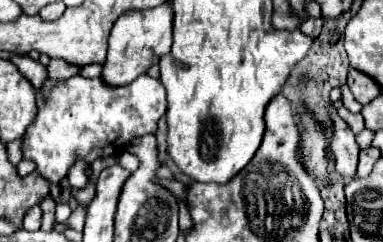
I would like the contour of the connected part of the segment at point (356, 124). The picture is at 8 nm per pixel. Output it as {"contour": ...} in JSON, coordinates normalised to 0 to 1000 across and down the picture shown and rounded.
{"contour":[[[888,446],[883,455],[883,479],[914,521],[914,537],[924,545],[924,554],[940,554],[945,537],[950,537],[950,496],[945,496],[945,471],[919,471],[919,463],[909,463],[903,446]]]}

